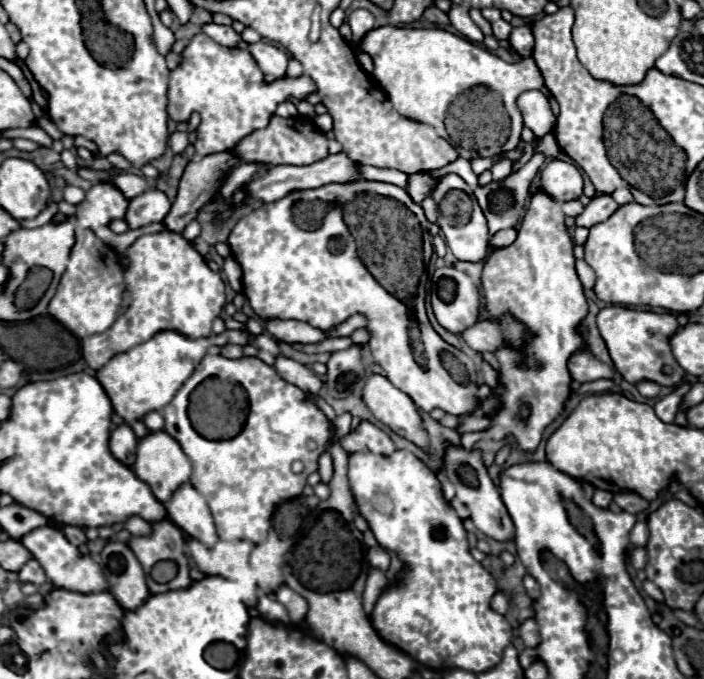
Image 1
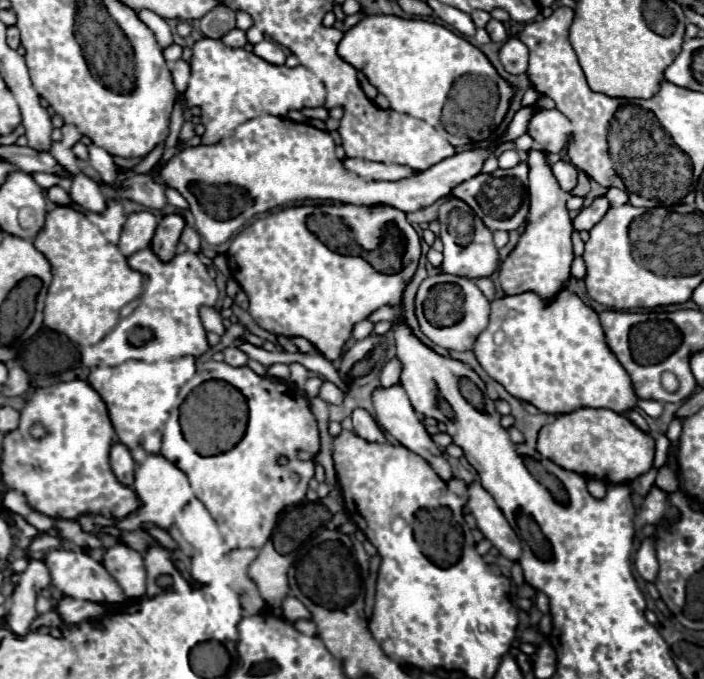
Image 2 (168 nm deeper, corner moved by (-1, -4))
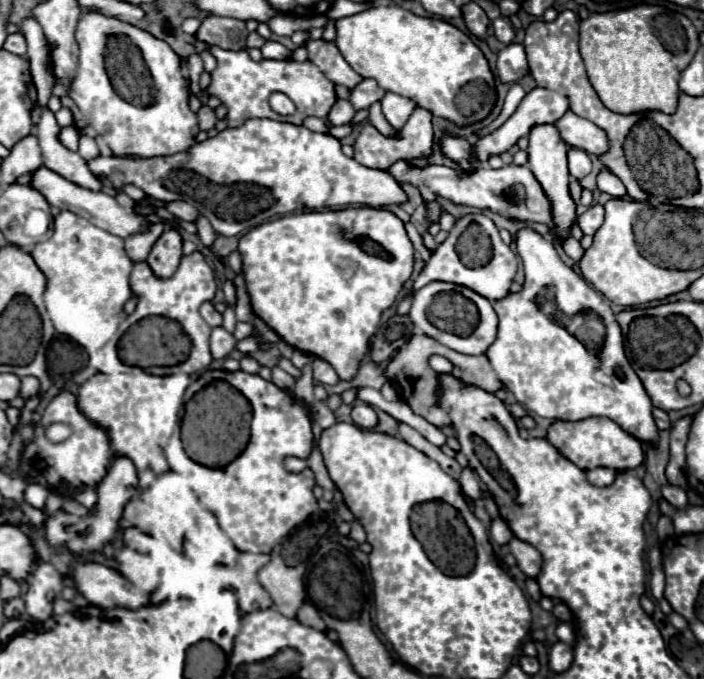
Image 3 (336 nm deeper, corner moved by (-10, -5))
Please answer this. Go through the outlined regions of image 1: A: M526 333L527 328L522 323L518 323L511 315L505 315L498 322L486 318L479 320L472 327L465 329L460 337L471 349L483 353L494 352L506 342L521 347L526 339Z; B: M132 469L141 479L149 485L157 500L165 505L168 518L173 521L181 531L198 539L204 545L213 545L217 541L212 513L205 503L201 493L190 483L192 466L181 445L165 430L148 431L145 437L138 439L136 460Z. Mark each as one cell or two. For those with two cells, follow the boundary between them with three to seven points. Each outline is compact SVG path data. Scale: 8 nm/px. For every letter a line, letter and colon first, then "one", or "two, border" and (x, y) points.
A: one
B: two, border (189, 482), (183, 482), (163, 503)

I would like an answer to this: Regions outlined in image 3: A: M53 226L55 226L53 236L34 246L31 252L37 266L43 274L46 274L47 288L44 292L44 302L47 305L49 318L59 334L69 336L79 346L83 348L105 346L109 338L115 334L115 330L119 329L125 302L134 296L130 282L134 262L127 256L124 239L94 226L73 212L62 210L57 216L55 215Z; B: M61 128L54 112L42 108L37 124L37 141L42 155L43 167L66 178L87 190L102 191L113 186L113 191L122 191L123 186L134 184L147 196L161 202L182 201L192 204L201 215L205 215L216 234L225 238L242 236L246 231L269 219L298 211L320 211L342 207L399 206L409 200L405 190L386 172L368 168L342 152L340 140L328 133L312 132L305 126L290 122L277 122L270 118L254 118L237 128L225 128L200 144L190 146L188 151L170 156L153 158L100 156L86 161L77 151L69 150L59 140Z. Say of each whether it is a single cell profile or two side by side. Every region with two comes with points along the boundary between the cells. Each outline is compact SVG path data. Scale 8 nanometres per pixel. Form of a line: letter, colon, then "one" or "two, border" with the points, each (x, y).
A: one
B: two, border (87, 161), (86, 163), (90, 171), (99, 180), (103, 188)

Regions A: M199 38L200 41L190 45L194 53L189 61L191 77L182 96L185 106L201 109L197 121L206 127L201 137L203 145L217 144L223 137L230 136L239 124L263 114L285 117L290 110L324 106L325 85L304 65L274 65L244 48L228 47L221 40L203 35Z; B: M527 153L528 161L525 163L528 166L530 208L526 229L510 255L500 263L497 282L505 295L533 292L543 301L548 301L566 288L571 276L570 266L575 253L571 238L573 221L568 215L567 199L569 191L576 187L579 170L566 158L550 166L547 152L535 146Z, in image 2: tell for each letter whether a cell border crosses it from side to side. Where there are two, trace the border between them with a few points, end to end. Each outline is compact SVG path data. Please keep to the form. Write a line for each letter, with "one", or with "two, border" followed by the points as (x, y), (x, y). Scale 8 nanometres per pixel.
A: one
B: two, border (551, 165), (551, 170), (557, 183), (568, 192)

